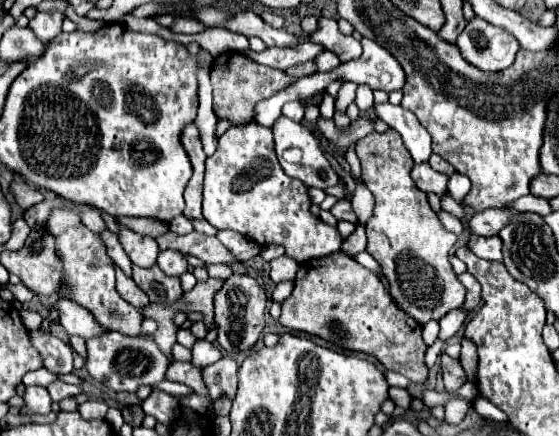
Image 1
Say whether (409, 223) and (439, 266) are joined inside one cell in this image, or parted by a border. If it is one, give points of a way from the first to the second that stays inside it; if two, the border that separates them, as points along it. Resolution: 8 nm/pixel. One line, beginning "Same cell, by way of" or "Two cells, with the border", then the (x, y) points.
Same cell, by way of (416, 249)

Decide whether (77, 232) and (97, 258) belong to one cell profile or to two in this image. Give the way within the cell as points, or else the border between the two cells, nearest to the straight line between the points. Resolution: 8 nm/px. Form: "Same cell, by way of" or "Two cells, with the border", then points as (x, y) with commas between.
Same cell, by way of (89, 256)

